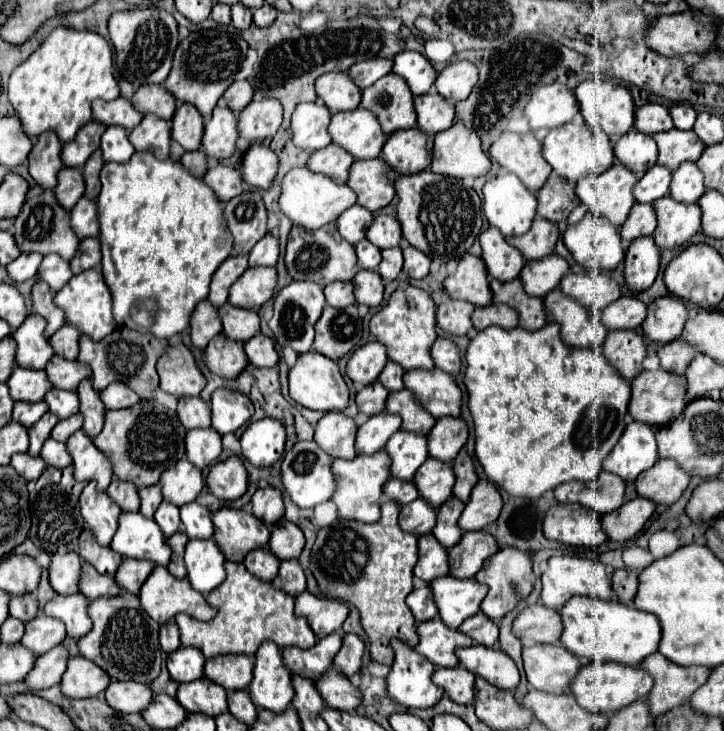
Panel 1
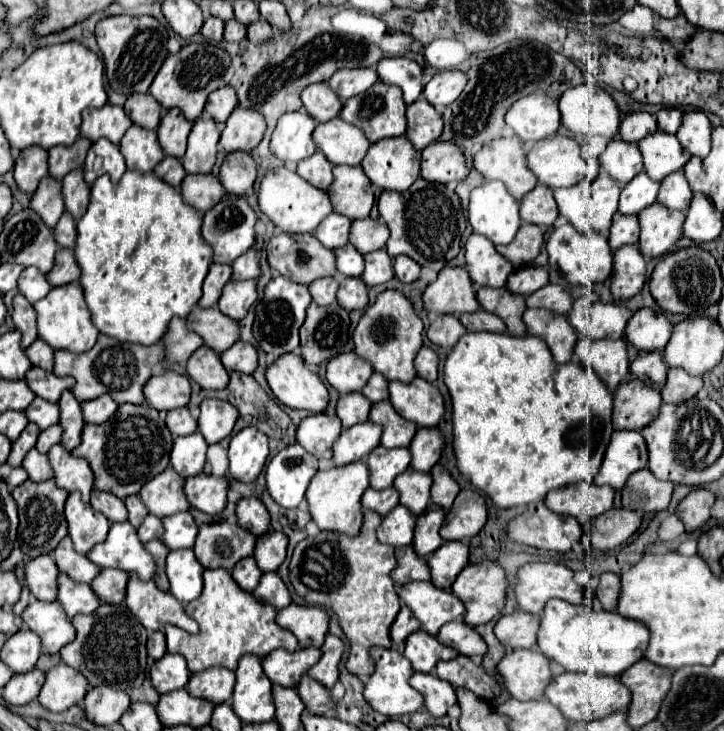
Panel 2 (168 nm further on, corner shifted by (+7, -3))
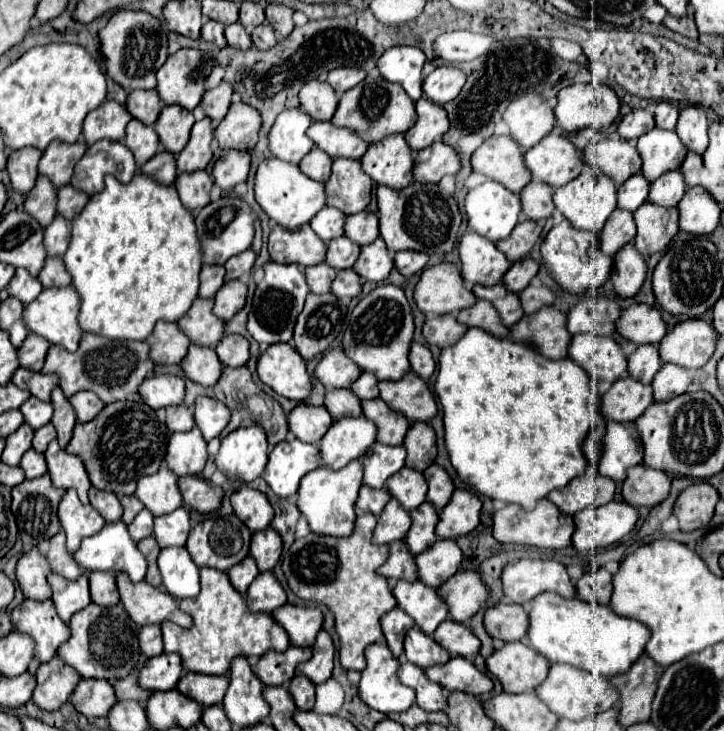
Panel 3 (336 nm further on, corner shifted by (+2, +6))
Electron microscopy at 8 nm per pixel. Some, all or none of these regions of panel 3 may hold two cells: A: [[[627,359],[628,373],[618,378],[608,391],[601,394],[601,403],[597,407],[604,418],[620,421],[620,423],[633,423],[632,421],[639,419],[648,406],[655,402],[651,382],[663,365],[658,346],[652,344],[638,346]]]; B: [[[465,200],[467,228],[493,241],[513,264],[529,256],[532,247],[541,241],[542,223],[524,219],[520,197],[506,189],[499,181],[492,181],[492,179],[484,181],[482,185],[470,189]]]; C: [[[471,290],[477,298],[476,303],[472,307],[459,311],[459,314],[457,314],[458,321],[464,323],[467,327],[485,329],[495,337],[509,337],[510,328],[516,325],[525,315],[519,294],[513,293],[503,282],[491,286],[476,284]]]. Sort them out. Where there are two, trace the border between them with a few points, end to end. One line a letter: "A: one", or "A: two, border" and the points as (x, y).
A: two, border (628, 372), (633, 378), (650, 384)
B: two, border (523, 218), (505, 238), (495, 243)
C: two, border (477, 300), (479, 298), (487, 300), (496, 309), (501, 320), (509, 328)

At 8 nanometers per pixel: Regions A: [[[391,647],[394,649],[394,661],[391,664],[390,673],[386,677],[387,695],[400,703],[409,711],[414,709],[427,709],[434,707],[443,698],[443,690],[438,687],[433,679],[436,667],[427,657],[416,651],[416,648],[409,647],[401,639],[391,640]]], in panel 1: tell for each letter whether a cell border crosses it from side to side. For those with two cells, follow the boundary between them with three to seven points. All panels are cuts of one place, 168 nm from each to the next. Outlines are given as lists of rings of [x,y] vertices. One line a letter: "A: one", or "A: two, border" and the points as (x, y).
A: one

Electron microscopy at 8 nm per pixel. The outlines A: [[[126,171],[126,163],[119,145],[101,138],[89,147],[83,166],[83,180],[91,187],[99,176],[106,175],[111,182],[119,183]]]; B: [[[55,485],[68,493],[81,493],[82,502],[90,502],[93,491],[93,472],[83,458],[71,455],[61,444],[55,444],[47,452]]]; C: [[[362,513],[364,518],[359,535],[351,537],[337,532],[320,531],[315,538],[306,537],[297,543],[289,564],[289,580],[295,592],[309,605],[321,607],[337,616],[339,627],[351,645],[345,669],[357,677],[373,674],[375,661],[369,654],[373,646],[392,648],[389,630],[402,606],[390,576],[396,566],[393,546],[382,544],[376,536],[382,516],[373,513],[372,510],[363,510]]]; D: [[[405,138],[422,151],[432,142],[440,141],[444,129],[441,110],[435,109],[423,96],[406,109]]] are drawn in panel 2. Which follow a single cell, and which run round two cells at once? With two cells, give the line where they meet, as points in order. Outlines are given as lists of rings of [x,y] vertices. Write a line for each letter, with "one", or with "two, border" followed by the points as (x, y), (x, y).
A: one
B: one
C: one
D: one

